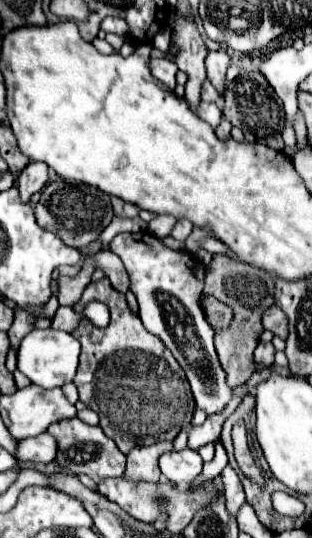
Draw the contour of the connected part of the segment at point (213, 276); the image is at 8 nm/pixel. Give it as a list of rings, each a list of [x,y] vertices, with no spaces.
[[[217,253],[217,255],[213,255],[213,261],[209,263],[209,267],[205,271],[203,297],[209,297],[209,295],[233,309],[231,325],[227,329],[215,333],[215,349],[217,349],[223,369],[227,371],[227,385],[229,387],[243,385],[253,375],[253,369],[251,369],[253,351],[259,343],[261,333],[265,331],[261,325],[261,317],[275,303],[275,279],[269,273],[265,273],[263,269],[251,267],[229,255]]]

